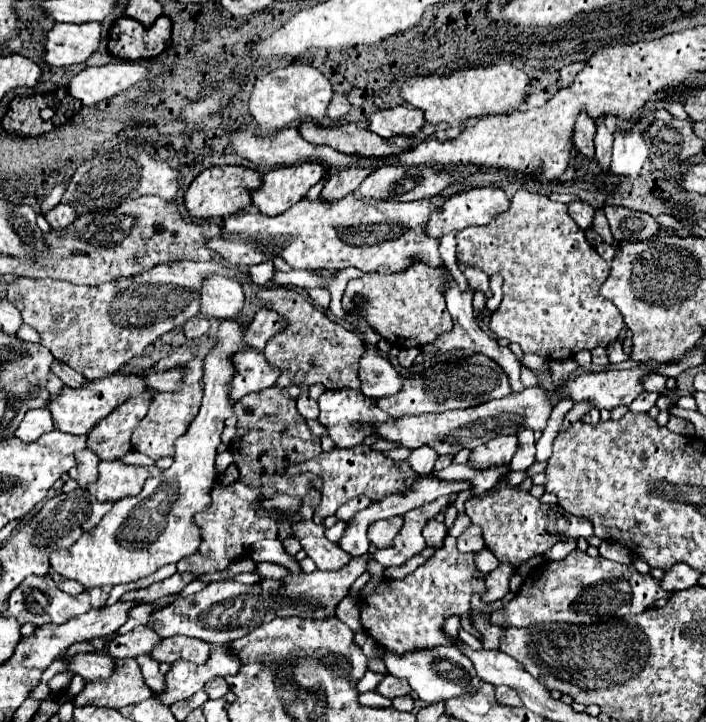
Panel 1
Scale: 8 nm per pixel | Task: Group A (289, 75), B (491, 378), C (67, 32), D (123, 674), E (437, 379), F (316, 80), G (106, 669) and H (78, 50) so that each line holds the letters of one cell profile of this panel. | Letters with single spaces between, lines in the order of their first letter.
A F
B E
C H
D
G

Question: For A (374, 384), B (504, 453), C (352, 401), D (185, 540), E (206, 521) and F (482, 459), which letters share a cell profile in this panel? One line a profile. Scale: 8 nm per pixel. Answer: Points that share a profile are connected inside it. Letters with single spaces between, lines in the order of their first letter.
A
B F
C
D
E

